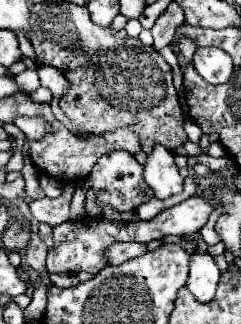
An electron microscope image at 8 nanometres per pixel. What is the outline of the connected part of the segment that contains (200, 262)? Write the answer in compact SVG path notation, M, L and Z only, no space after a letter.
M193 254L187 288L199 302L211 302L215 298L215 290L219 284L219 268L215 258L209 254Z

